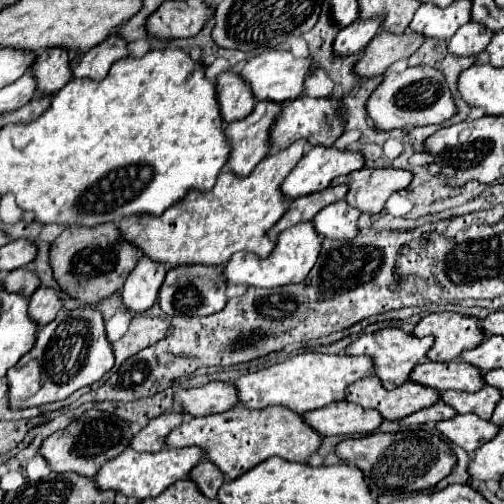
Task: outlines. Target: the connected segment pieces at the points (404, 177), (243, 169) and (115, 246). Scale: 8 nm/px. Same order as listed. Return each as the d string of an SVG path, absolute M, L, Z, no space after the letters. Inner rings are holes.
M381 167L381 169L359 169L345 177L339 177L331 185L347 183L349 193L345 199L363 213L381 213L385 207L385 201L401 189L407 189L413 179L411 171L405 169L393 169L393 167Z
M259 101L245 119L229 123L225 131L229 141L233 143L233 153L227 161L229 171L239 173L239 177L249 175L257 167L257 163L267 157L271 149L269 133L279 113L281 105L273 101Z
M115 223L95 227L71 225L65 227L61 235L53 241L51 267L59 287L67 295L83 303L95 303L123 289L123 283L137 265L139 255L139 249L121 237L119 227Z

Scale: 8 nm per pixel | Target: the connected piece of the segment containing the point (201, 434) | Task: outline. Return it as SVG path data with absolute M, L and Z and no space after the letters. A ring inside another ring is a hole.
M235 405L229 411L209 417L185 417L185 421L167 435L165 443L173 449L191 445L201 447L205 459L233 479L269 457L285 457L285 461L305 463L309 455L319 449L321 437L317 437L313 429L305 429L305 425L301 425L301 415L289 413L289 409L241 409L241 405Z

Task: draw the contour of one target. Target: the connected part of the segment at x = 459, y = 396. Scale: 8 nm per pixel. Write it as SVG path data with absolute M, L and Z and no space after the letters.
M483 385L475 393L463 393L463 391L445 391L441 393L441 399L453 407L457 413L475 413L481 419L489 419L497 401L501 399L499 389L493 389L489 385Z

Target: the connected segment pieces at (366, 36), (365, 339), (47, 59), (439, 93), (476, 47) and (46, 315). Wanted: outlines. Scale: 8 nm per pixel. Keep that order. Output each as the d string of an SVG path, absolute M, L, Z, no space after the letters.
M375 15L371 19L357 19L351 25L347 25L345 29L339 31L337 39L335 39L335 53L337 55L351 55L351 53L359 53L363 47L367 47L367 43L375 37L375 33L381 29L383 25L383 17Z
M387 327L387 329L379 329L375 333L369 335L361 335L357 341L353 341L345 353L347 355L367 355L373 361L373 375L381 381L381 385L385 385L385 389L393 389L399 387L403 383L409 381L409 373L413 371L413 367L421 361L425 361L425 353L429 351L429 345L433 345L433 337L411 337L411 333L403 333L397 327Z
M53 47L39 53L37 61L31 67L33 77L37 79L39 95L53 95L73 77L69 67L69 49Z
M415 65L407 67L401 73L387 71L383 83L373 91L369 97L369 117L373 117L373 125L381 131L407 127L407 125L431 125L443 123L457 113L453 103L453 95L445 83L445 75L439 69L429 65Z
M469 21L457 29L449 39L449 51L453 55L477 55L485 51L485 45L491 41L493 33L477 21Z
M39 287L33 295L31 295L31 303L29 303L29 315L37 321L37 325L47 325L55 319L55 315L63 309L63 301L57 295L55 289L51 287Z

